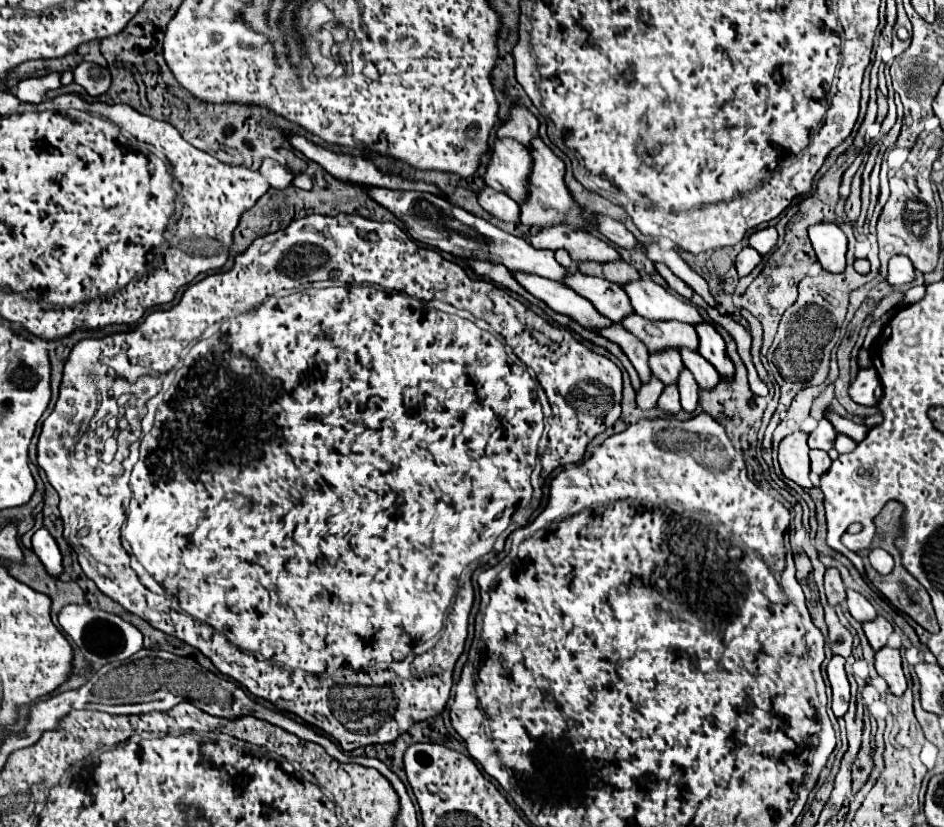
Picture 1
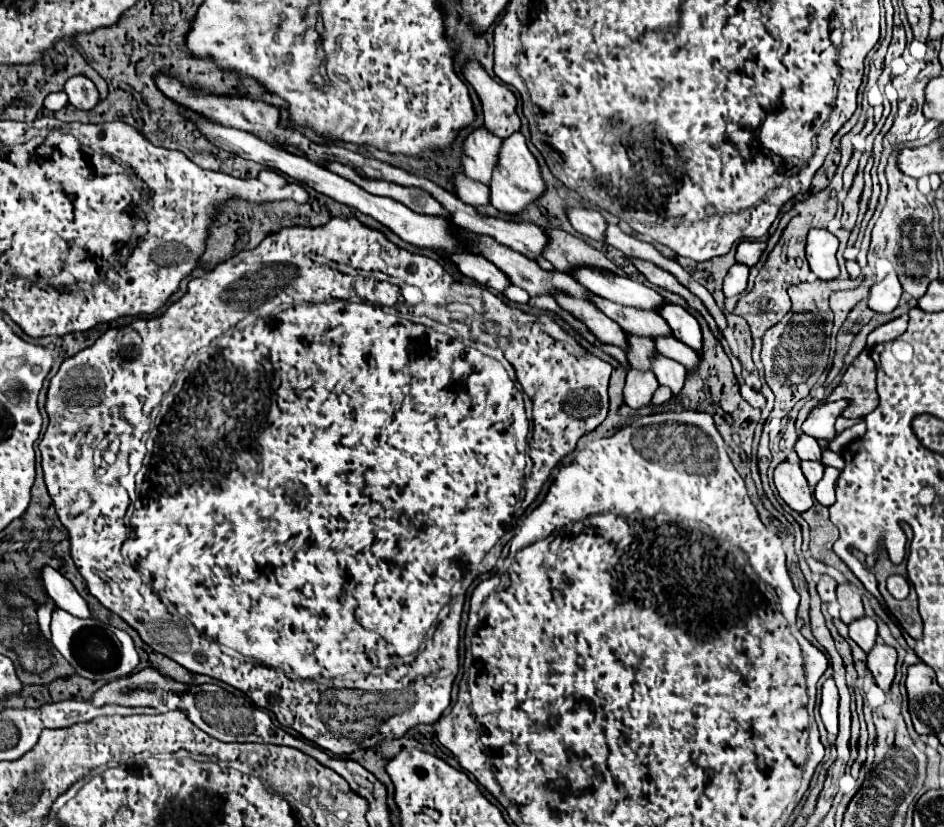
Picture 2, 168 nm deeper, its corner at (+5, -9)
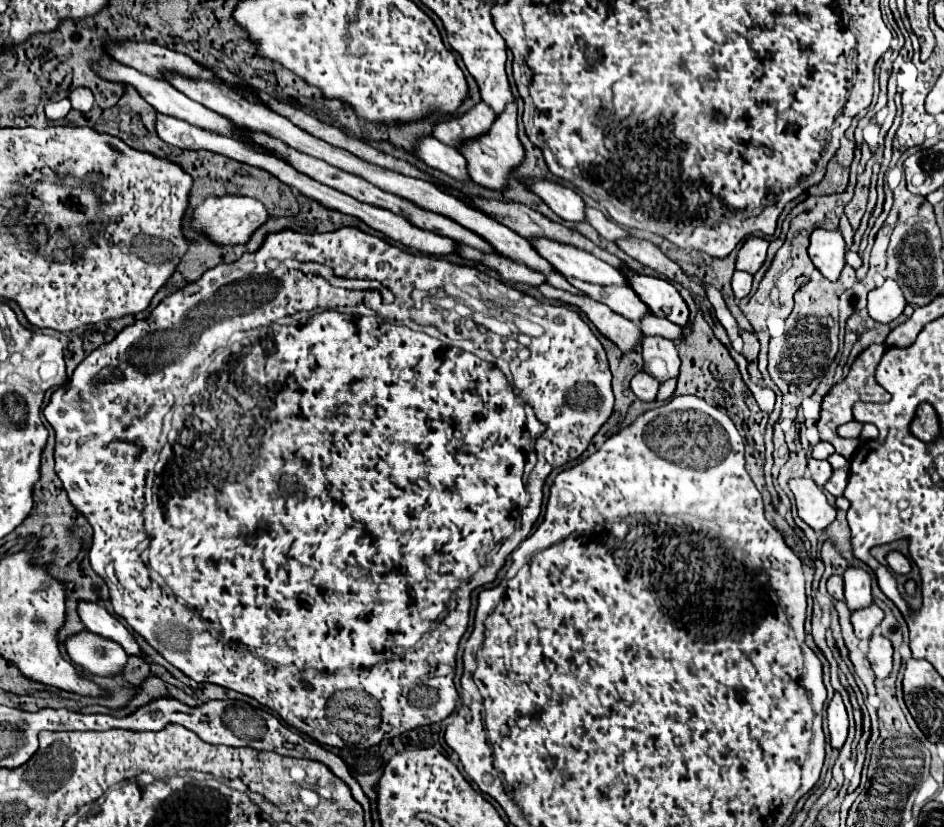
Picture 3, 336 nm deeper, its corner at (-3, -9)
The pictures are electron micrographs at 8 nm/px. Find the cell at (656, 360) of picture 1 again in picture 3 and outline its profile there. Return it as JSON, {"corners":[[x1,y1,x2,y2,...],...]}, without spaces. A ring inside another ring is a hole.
{"corners":[[540,284,538,286,544,298,550,300,560,300,562,304,568,306,576,306,580,308,590,322,600,330,600,334,604,338,608,338,610,342,614,342,622,352,630,352,634,350,634,346,640,342,642,334,640,328,634,326,630,320,626,320,624,316,612,312,608,306,596,302,596,300,588,300,588,296,580,296,580,294,568,294,568,292,560,292,558,288,552,288,550,284]]}

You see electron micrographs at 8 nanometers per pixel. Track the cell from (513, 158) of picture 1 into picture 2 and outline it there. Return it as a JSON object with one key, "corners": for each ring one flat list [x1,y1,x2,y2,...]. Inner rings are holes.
{"corners":[[486,128,474,130,464,144,462,164,466,176,488,186,492,180,492,172,498,164,500,148,502,148,502,140,490,134]]}

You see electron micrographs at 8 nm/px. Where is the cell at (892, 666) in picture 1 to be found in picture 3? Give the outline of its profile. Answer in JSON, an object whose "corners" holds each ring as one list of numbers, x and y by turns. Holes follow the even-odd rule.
{"corners":[[872,634,870,642,868,642,870,650,868,650,868,660,870,660,870,666,876,674,876,678,884,680,890,670,892,670,892,644,888,638,884,638,882,634]]}

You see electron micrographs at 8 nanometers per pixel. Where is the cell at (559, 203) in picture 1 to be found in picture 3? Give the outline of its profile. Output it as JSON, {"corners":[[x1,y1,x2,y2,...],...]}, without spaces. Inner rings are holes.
{"corners":[[508,104,504,108,504,114,496,116,492,122,492,128,480,136,480,140,472,140,472,144,464,144,464,148,458,148,458,152,468,160,468,174,474,178,474,182,492,188,492,190,504,190,508,172,520,164,524,158,524,148,518,140,518,126,516,126,516,104]]}

